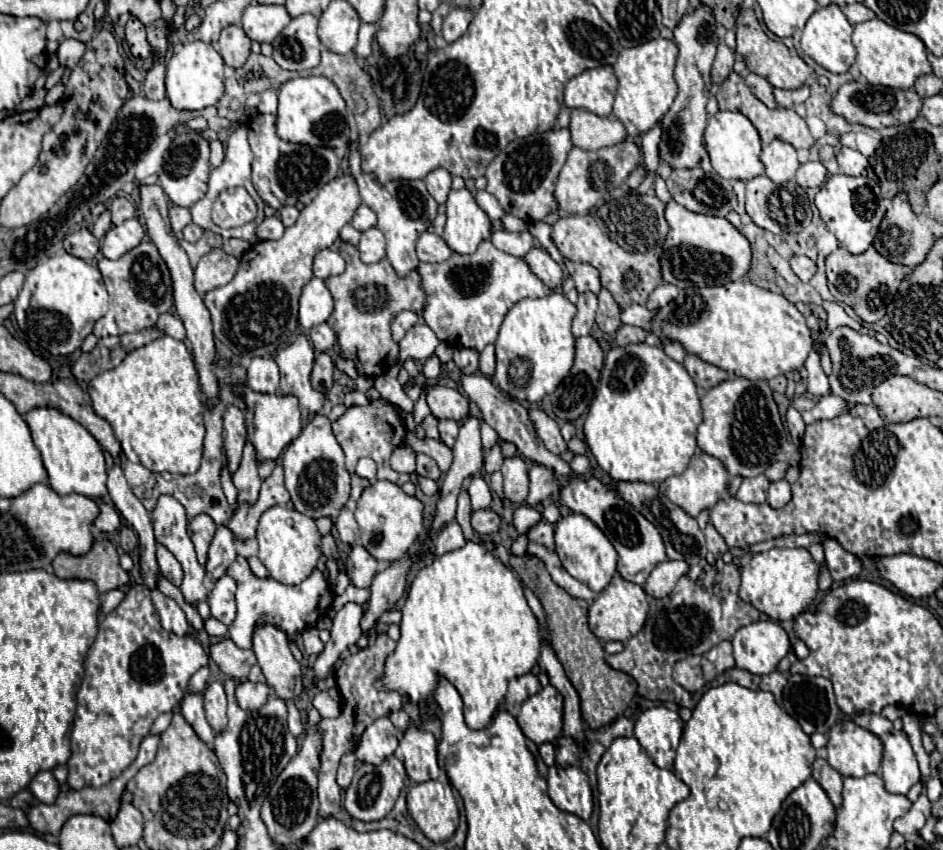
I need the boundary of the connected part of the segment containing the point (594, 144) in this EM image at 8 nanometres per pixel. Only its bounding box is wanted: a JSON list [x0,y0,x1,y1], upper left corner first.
[569,109,627,151]

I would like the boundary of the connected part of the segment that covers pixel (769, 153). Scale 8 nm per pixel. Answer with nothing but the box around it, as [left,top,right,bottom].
[761,139,799,185]

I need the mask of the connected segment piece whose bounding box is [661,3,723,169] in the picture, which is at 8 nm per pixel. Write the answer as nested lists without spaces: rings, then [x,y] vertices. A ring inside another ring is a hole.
[[[701,3],[697,9],[687,11],[677,27],[673,29],[675,43],[679,47],[677,65],[675,65],[675,81],[679,87],[679,93],[671,105],[671,109],[665,113],[661,127],[663,127],[663,151],[661,161],[671,165],[671,169],[691,169],[699,167],[701,159],[705,157],[705,145],[703,145],[703,129],[707,125],[707,97],[711,91],[711,65],[717,53],[717,45],[723,41],[717,33],[717,21],[713,17],[711,5]]]

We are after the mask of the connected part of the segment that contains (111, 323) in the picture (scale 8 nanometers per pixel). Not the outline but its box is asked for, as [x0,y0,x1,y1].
[93,239,173,338]

